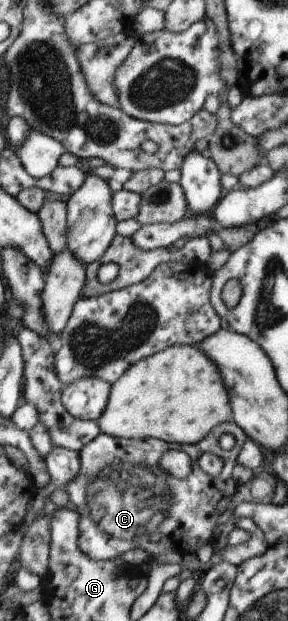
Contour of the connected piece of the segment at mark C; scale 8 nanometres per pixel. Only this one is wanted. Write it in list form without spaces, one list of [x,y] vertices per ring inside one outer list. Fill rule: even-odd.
[[[233,422],[220,424],[196,444],[179,447],[156,438],[126,439],[99,432],[77,452],[80,470],[61,488],[68,494],[69,506],[79,513],[79,548],[92,560],[108,560],[133,547],[153,557],[166,550],[174,550],[180,555],[192,554],[202,544],[211,543],[218,516],[233,507],[236,484],[231,472],[246,439],[242,429]],[[223,434],[230,434],[234,440],[235,445],[230,450],[218,446]],[[177,447],[193,461],[192,472],[182,480],[165,475],[158,460],[160,454]],[[204,450],[213,451],[223,460],[216,476],[208,476],[196,464]]]

